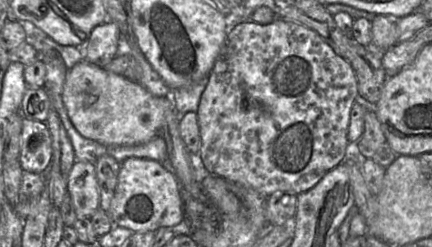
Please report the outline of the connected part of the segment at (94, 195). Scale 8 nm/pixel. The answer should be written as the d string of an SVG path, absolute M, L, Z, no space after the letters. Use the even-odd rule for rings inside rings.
M75 161L68 177L67 191L77 218L90 219L100 206L95 165L88 161Z

